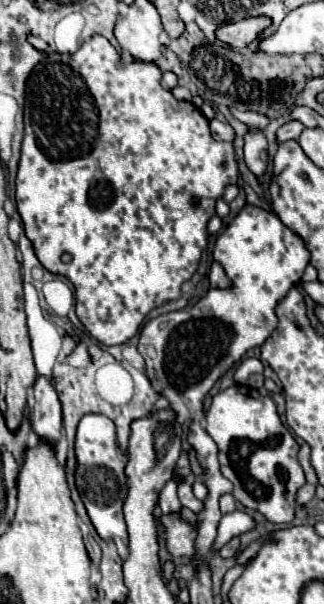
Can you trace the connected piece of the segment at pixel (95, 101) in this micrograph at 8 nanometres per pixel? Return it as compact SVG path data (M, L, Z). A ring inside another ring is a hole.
M94 35L88 41L80 45L80 49L72 55L62 53L50 53L46 55L30 73L28 85L26 85L26 103L24 103L24 141L22 141L22 153L18 163L18 175L16 175L16 207L24 223L26 237L34 243L36 255L40 263L54 275L64 275L72 281L76 289L76 315L80 323L86 327L92 339L100 341L102 345L124 345L128 343L138 331L144 321L144 317L164 301L172 301L180 297L180 287L184 281L192 277L192 273L198 269L200 255L208 245L208 233L206 223L216 213L214 205L216 199L222 197L224 189L228 185L234 185L238 181L238 163L232 143L218 143L210 135L208 119L202 115L202 111L188 103L178 101L168 89L160 85L162 71L156 63L146 61L132 61L122 63L120 53L110 45L108 39L102 35ZM70 253L72 261L62 263L60 255Z

